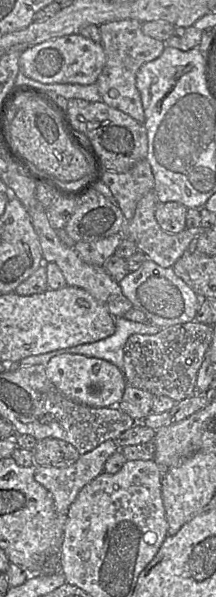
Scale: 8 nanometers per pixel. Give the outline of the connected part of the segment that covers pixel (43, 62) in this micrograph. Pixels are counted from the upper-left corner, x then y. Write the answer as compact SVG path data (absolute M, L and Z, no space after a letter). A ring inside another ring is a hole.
M80 34L50 39L26 49L20 55L20 71L27 77L46 84L94 84L105 63L106 55L101 43Z

